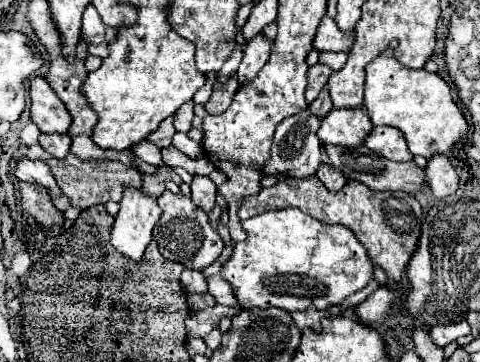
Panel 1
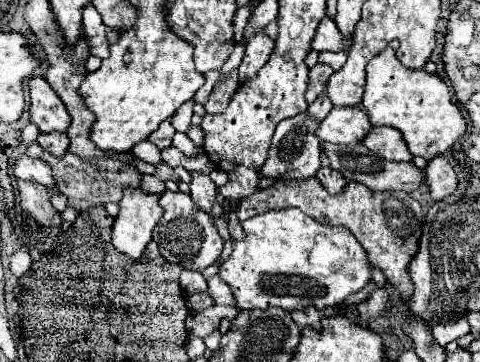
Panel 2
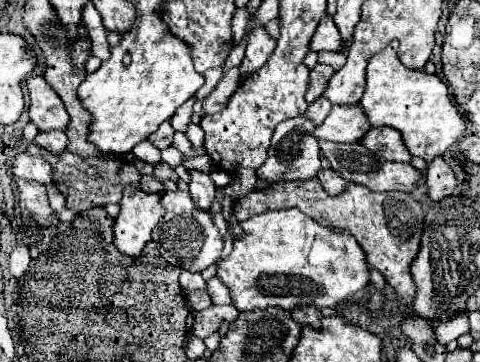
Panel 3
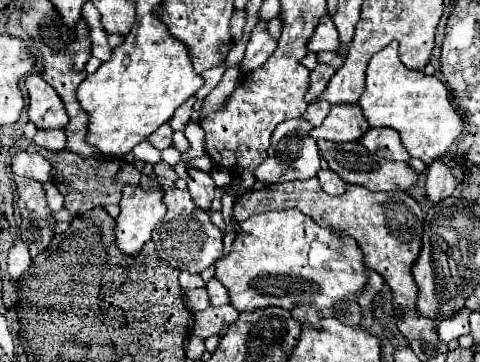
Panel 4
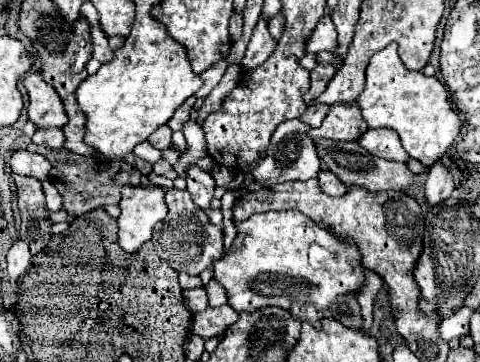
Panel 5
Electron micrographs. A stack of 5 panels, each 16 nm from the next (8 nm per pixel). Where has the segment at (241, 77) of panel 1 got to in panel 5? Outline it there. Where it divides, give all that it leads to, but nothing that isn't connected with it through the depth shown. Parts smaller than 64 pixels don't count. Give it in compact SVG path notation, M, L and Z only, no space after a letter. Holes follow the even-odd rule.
M258 20L256 28L252 32L252 38L248 42L246 56L240 64L242 70L248 72L248 70L254 70L260 64L264 64L268 60L268 56L274 52L274 48L276 48L276 40L270 36L270 32L266 28L266 20Z

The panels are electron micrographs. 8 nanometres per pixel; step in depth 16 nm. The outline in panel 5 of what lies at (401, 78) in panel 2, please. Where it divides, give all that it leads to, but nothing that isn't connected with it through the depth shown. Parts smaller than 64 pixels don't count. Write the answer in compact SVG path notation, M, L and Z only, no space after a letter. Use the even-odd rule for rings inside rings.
M386 46L372 56L366 68L364 92L356 104L370 128L396 130L410 158L418 158L424 166L432 166L444 156L462 130L462 120L448 100L448 88L436 76L408 70L398 58L394 46Z

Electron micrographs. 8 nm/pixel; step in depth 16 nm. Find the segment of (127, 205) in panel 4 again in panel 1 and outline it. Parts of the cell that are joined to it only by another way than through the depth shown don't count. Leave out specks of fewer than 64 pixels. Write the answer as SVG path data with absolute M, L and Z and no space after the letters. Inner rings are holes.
M124 190L124 198L120 200L120 212L116 214L116 220L114 220L114 228L112 228L112 234L110 234L110 242L112 246L128 256L130 260L134 262L142 262L142 256L144 256L144 250L146 246L150 244L152 240L152 228L156 226L156 222L160 220L162 216L162 210L158 208L156 204L156 198L150 198L146 196L142 190Z

